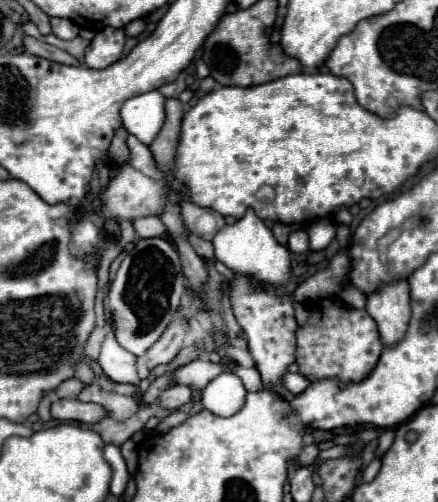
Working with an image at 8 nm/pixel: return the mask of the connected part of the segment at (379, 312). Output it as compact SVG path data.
M397 280L393 286L385 286L385 290L375 290L373 294L369 294L365 310L377 322L383 344L397 344L405 336L411 318L407 280Z

